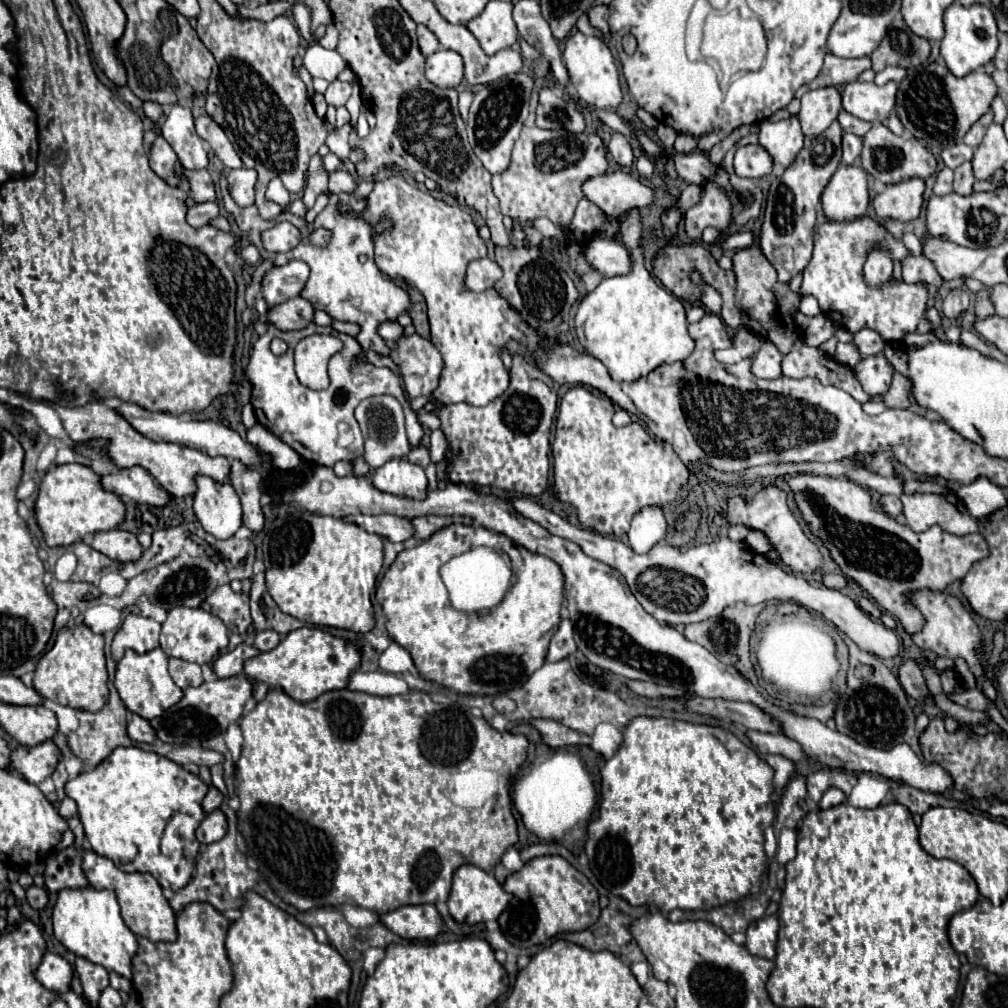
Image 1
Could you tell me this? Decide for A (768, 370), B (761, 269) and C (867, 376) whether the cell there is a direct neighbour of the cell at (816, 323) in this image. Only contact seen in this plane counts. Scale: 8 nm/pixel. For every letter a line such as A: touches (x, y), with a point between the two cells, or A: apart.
A: apart
B: touches (797, 324)
C: apart

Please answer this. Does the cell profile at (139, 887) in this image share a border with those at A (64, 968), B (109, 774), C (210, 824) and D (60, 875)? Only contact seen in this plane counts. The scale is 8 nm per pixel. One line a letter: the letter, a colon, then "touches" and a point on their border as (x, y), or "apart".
A: apart
B: touches (129, 872)
C: apart
D: touches (83, 870)

